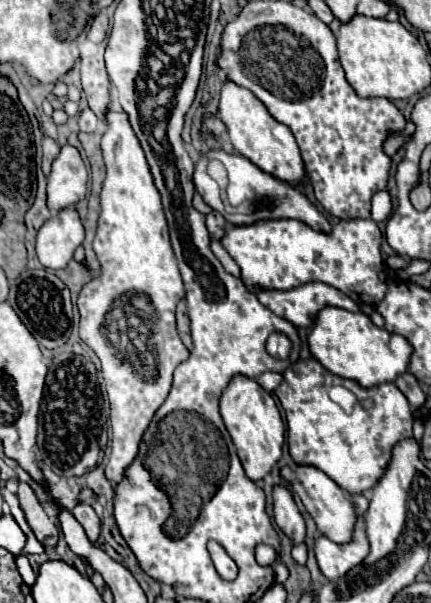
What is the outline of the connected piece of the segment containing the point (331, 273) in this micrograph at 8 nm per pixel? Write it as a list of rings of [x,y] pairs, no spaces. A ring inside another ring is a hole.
[[[272,220],[272,222],[256,222],[252,226],[230,226],[226,236],[222,238],[222,246],[234,258],[234,262],[242,270],[242,282],[248,290],[260,288],[276,288],[276,290],[290,290],[306,282],[324,282],[346,296],[350,296],[356,304],[370,304],[376,306],[386,294],[386,268],[382,262],[380,246],[382,246],[382,232],[374,220],[340,220],[332,226],[332,232],[318,232],[306,226],[300,220]]]

